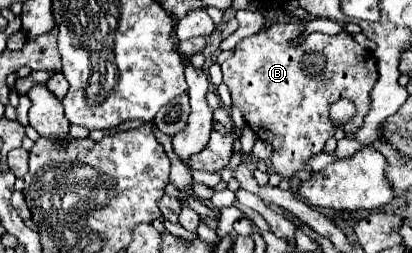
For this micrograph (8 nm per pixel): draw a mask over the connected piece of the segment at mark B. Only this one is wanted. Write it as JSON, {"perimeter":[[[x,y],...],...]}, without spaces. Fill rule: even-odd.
{"perimeter":[[[303,21],[271,23],[253,37],[241,39],[233,57],[221,63],[223,83],[233,95],[233,107],[241,109],[247,125],[261,141],[275,147],[271,163],[275,173],[283,177],[301,171],[303,163],[321,153],[327,139],[334,136],[329,107],[337,99],[353,101],[359,111],[359,119],[347,121],[344,130],[355,133],[361,127],[369,109],[369,91],[379,79],[375,57],[347,33],[311,33],[303,45],[291,47],[291,37],[299,37],[303,29]]]}

